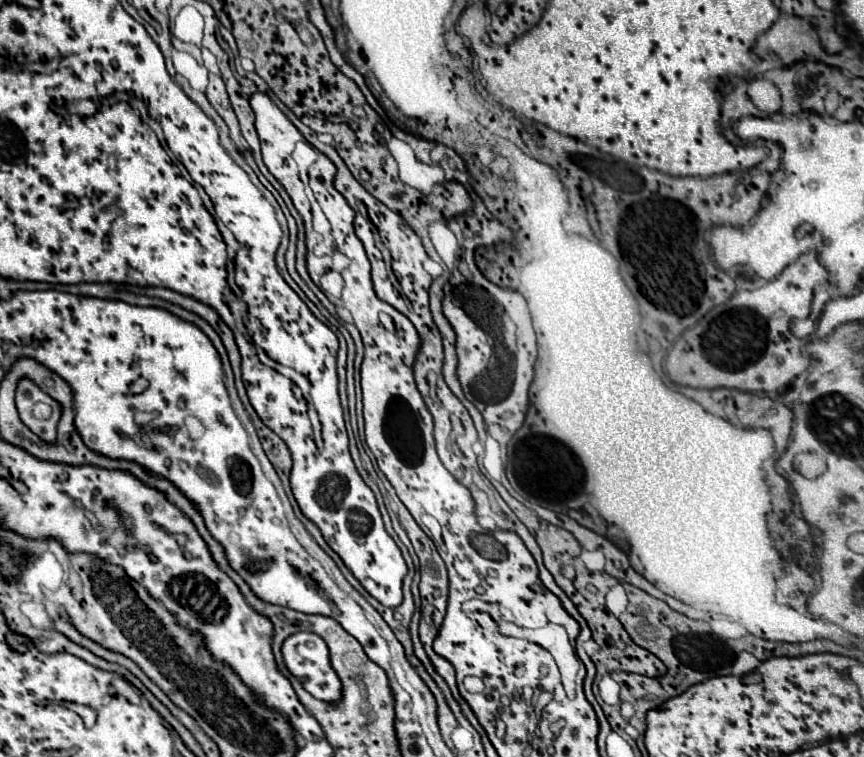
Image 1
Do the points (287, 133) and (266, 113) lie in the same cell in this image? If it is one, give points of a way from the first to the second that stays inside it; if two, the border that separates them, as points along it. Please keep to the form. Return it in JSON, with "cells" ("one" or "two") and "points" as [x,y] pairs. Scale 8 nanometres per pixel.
{"cells":"one","points":[[287,132]]}

